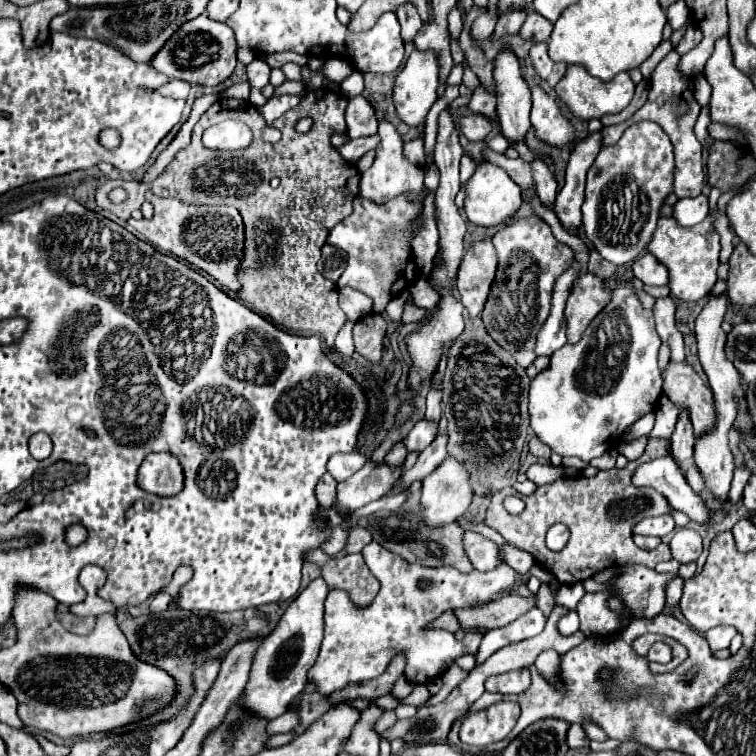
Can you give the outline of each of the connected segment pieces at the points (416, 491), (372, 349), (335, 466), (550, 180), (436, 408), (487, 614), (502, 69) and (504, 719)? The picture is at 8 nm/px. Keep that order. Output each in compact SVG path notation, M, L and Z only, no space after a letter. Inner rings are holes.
M414 481L406 491L406 501L398 511L384 511L384 521L372 521L372 535L378 543L382 543L392 553L400 553L410 563L420 563L428 567L452 565L458 571L470 573L474 567L464 555L462 547L462 527L456 523L440 525L440 529L428 529L424 525L424 515L420 509L420 485L422 481Z
M368 313L366 317L358 319L354 329L354 345L356 351L366 357L370 363L378 365L382 359L382 345L384 345L384 335L386 335L386 321L378 313Z
M352 451L348 455L346 453L336 453L328 461L328 473L336 481L344 481L344 479L352 477L364 463L366 463L366 457L362 453L358 453L358 451Z
M532 161L532 173L534 173L534 181L536 181L538 199L544 207L550 209L556 199L556 179L544 161Z
M443 386L430 387L426 396L426 412L425 417L428 420L439 422L441 419L441 401L443 395Z
M504 595L502 599L488 603L484 607L476 609L456 609L454 615L462 629L472 627L486 627L496 629L512 623L526 611L530 611L536 605L536 597L520 597L520 595Z
M506 49L494 61L496 95L498 95L498 121L504 137L510 143L522 143L530 125L530 89L520 75L516 55Z
M496 703L482 711L470 711L462 719L460 741L476 747L502 741L514 729L518 717L520 707L516 703Z

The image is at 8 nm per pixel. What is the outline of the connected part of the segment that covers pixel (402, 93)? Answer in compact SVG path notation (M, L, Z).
M418 49L410 53L404 69L396 75L394 83L394 105L396 113L406 125L420 125L426 121L426 113L430 111L436 97L436 85L440 85L440 65L436 65L436 53L420 53Z

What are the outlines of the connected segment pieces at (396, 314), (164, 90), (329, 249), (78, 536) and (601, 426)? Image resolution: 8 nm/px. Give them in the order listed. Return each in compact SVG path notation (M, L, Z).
M404 290L398 297L394 297L390 303L388 303L388 307L386 307L386 313L388 313L388 317L392 319L392 321L398 321L400 323L400 317L402 317L402 305L404 305L404 301L407 301L409 291Z
M170 79L166 85L160 87L160 93L172 99L186 99L190 93L190 85L180 81L180 79Z
M324 245L322 247L322 259L318 261L318 271L330 279L330 281L338 281L338 277L342 275L346 267L346 253L338 247L332 247L332 245Z
M70 525L66 529L66 543L68 545L80 545L86 541L86 529L82 525Z
M612 273L604 277L604 285L610 289L610 303L598 313L588 325L582 339L574 345L564 345L552 353L550 365L540 371L530 383L530 427L536 437L546 443L554 453L566 457L574 455L582 461L604 455L614 449L624 431L638 421L642 415L656 411L658 397L662 393L662 375L658 369L658 347L660 337L652 321L652 311L644 309L638 301L632 281L622 273Z

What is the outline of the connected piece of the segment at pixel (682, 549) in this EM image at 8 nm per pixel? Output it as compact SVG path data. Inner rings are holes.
M680 529L670 541L670 549L672 549L672 557L678 563L698 561L700 553L702 553L702 537L698 531Z

